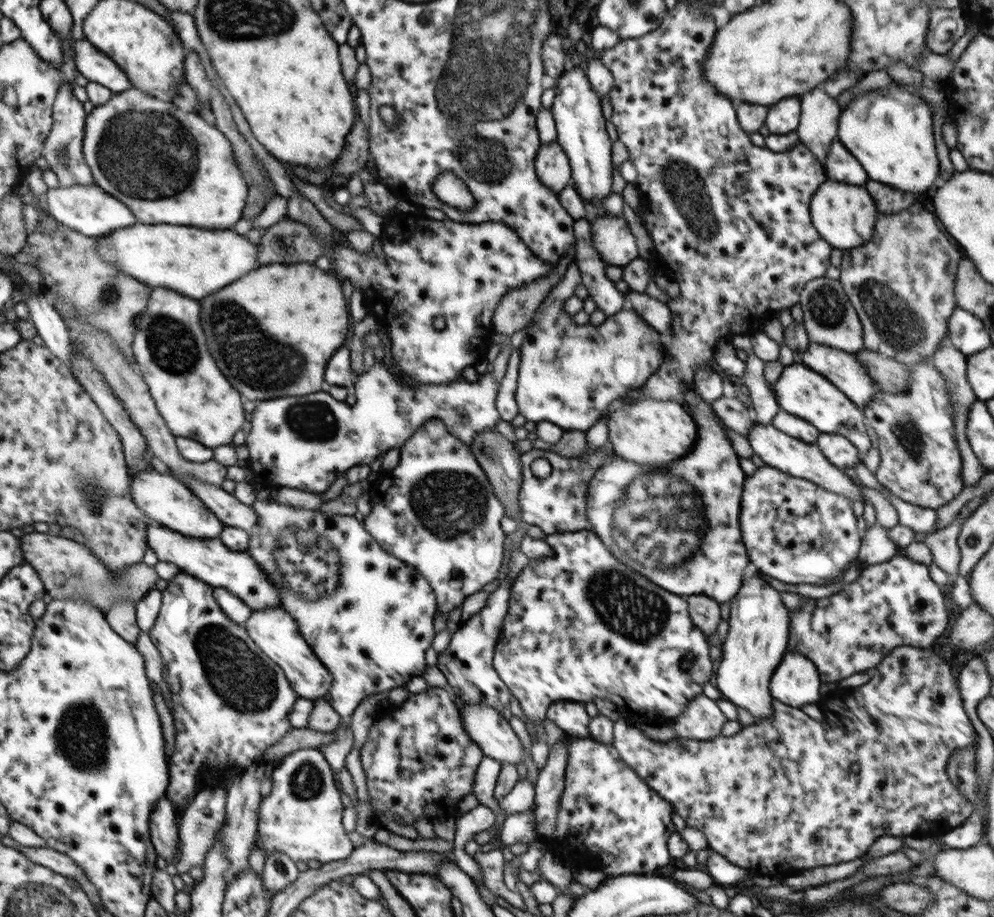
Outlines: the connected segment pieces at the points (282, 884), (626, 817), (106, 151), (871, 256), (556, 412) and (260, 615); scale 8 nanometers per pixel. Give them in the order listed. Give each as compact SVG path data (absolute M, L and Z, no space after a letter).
M273 852L264 861L261 873L264 888L269 894L277 895L297 880L299 872L296 863L287 854Z
M567 734L566 738L569 740L569 760L565 770L565 787L558 803L555 831L550 837L536 836L537 846L551 852L556 858L566 860L570 865L590 866L604 871L609 877L653 874L661 866L670 863L667 842L677 832L670 818L674 812L671 804L654 792L621 759L613 743Z
M133 86L112 94L110 100L94 107L90 113L90 124L86 124L85 157L86 164L93 168L95 184L124 203L142 224L182 224L226 230L243 218L250 184L238 166L230 138L216 128L212 119L200 116L198 112L184 112L171 100L154 97Z
M914 204L897 213L882 213L880 218L877 217L874 234L872 238L858 248L849 248L843 250L843 257L839 269L841 275L839 281L842 283L844 292L848 295L849 301L855 308L860 322L863 326L863 345L864 349L878 352L896 362L905 365L917 364L923 358L931 358L938 350L941 340L947 338L948 323L954 309L957 307L957 300L955 297L955 280L959 262L962 259L962 254L956 249L956 246L946 236L946 231L941 227L938 218L934 212L928 212L922 204Z
M574 262L565 270L560 282L553 286L539 306L540 311L533 317L518 352L520 362L514 400L519 414L534 423L551 422L563 432L587 432L614 400L618 400L620 396L634 388L641 388L664 361L664 344L661 342L659 332L628 306L606 317L600 328L578 326L572 315L564 309L564 302L575 295L576 287L580 284L581 272Z
M265 608L253 610L249 620L243 625L254 642L285 672L290 687L300 698L315 701L324 698L332 687L331 672L326 665L314 654L310 645L303 639L299 626L294 617L282 608Z

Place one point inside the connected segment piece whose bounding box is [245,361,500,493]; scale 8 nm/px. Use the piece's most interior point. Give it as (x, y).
(301, 442)

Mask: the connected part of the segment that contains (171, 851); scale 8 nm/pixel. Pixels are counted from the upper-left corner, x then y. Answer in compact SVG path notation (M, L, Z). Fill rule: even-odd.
M163 796L155 806L154 814L151 815L150 833L154 848L165 860L172 860L179 850L179 828L176 827L176 814L172 803Z

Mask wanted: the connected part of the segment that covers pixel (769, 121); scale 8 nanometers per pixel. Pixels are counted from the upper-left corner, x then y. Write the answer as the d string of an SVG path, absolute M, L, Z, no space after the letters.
M788 97L769 107L765 125L771 134L783 135L794 132L799 125L801 110L800 97Z

